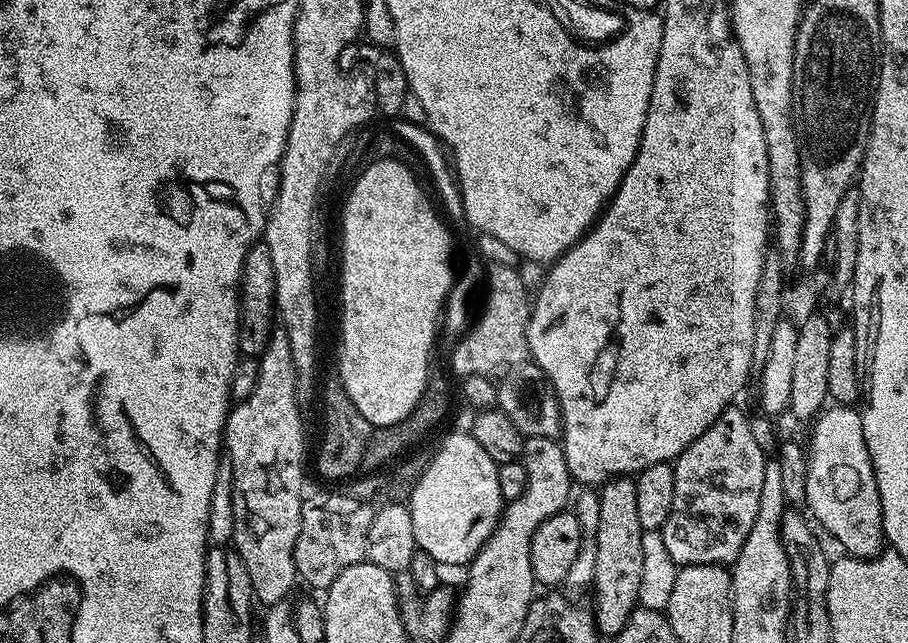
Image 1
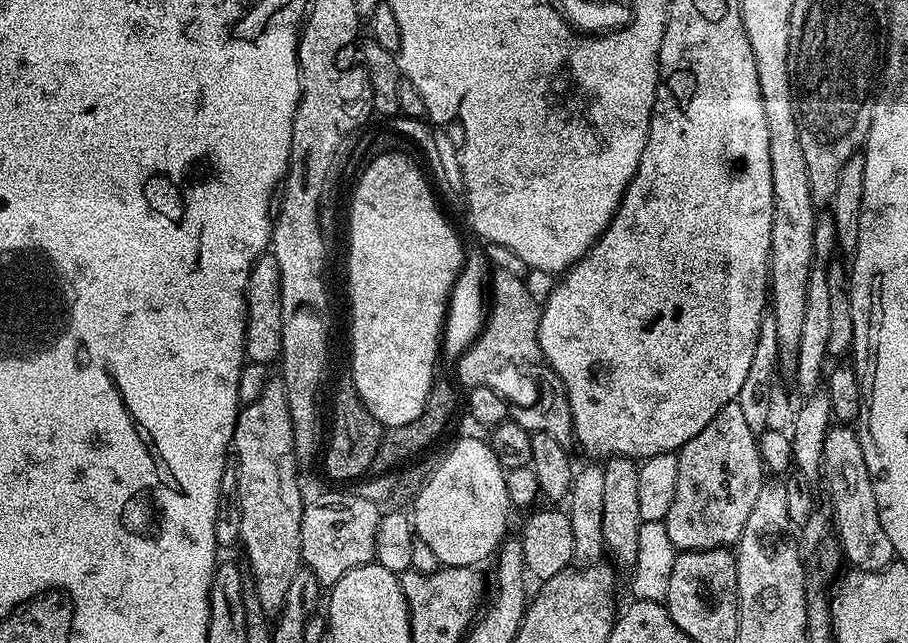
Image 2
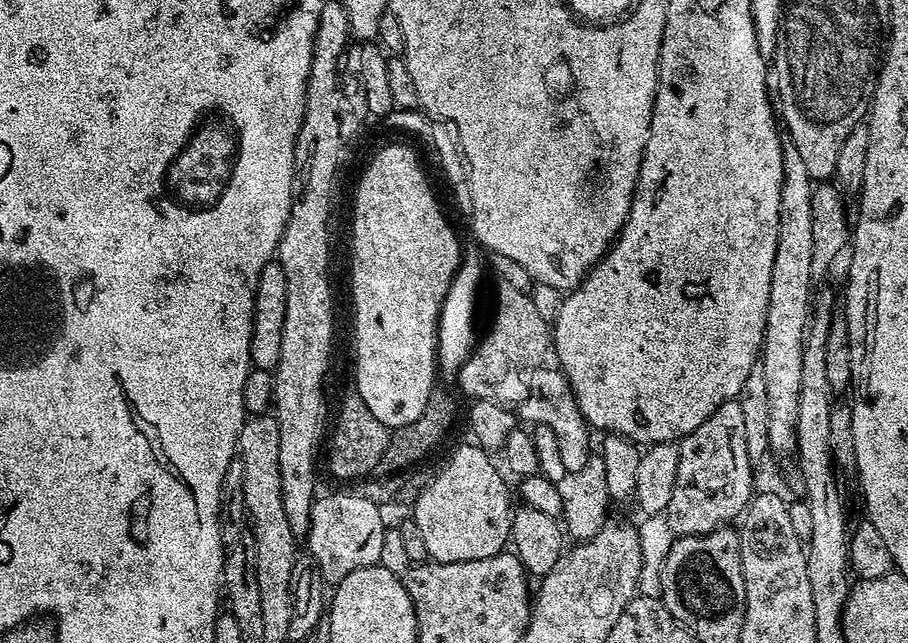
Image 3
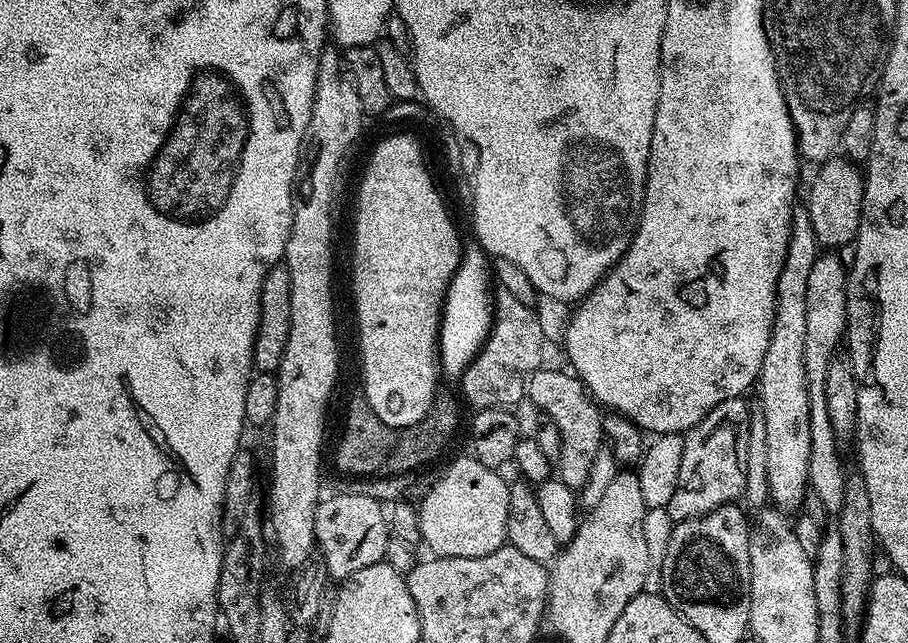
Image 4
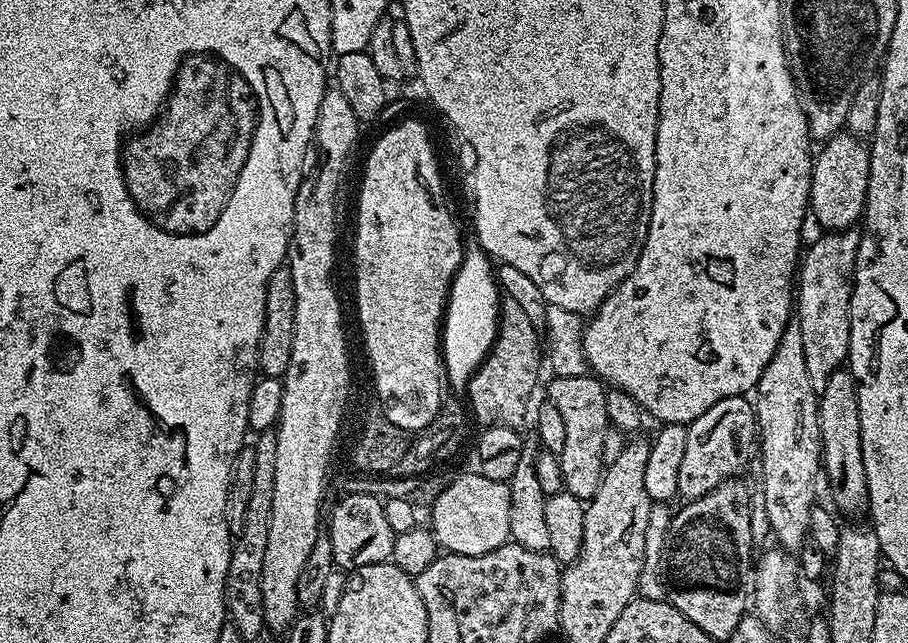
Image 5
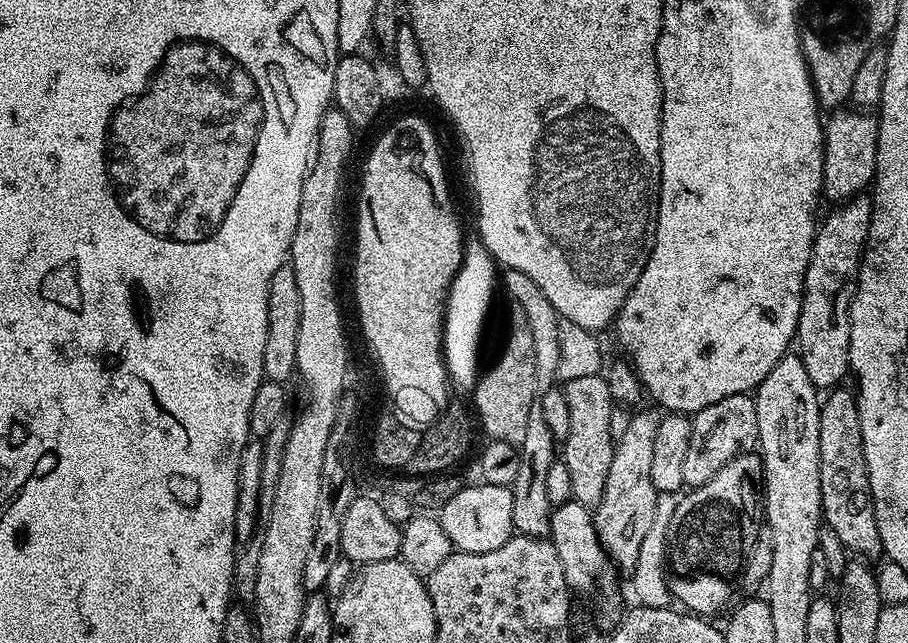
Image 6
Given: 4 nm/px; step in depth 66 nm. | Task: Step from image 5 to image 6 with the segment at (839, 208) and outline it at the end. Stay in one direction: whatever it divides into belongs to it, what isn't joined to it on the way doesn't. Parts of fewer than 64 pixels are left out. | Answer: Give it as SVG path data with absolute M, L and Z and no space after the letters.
M840 108L836 111L833 111L829 116L831 116L830 120L825 123L824 127L824 150L823 150L823 186L821 188L821 193L823 197L828 200L832 200L831 202L843 202L851 199L853 196L859 195L865 188L863 188L867 183L868 185L875 179L876 175L876 164L877 164L877 130L879 128L879 123L877 119L866 112L861 112L858 110L846 110L847 108Z

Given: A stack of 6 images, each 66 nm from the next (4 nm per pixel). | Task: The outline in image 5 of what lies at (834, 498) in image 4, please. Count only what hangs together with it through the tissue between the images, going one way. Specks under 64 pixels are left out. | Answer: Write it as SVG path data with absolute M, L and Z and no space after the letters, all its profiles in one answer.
M855 227L844 231L820 234L812 245L807 245L802 256L796 288L796 323L802 335L806 370L810 384L819 394L826 388L830 374L846 361L849 350L849 304L856 277L856 259L860 232Z

